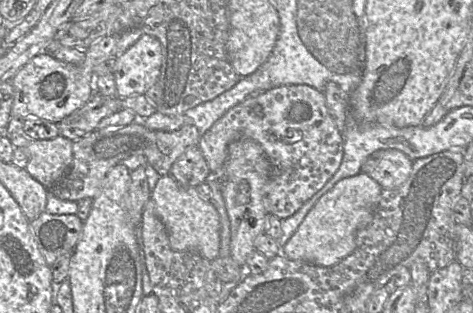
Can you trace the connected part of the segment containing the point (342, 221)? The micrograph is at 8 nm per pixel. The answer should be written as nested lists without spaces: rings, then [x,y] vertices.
[[[369,174],[339,180],[307,213],[302,223],[282,247],[283,254],[295,261],[318,266],[336,265],[355,249],[356,233],[372,218],[383,188]]]

